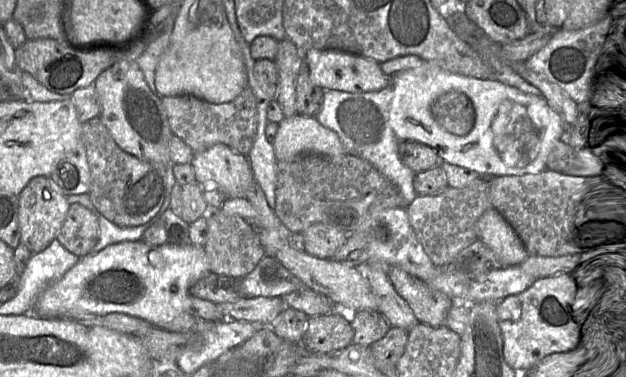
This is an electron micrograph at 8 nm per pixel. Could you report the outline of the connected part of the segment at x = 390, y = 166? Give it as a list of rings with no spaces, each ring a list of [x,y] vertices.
[[[392,83],[375,92],[349,93],[327,89],[315,118],[322,126],[336,132],[347,155],[368,161],[392,181],[398,187],[406,208],[418,196],[413,184],[416,173],[402,163],[398,154],[399,140],[389,123],[393,95]]]

